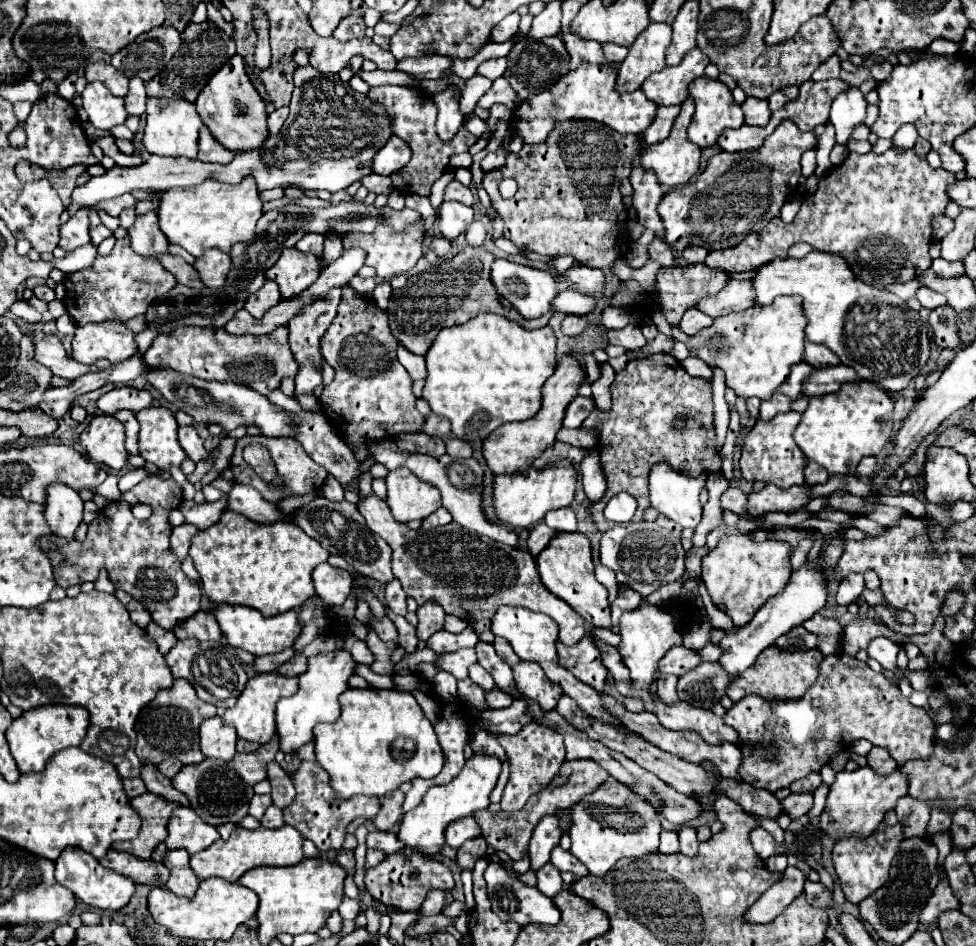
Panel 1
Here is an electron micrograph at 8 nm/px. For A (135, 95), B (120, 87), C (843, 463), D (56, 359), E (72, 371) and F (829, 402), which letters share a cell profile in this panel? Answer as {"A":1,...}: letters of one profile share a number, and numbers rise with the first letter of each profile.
{"A":1,"B":2,"C":3,"D":4,"E":4,"F":3}

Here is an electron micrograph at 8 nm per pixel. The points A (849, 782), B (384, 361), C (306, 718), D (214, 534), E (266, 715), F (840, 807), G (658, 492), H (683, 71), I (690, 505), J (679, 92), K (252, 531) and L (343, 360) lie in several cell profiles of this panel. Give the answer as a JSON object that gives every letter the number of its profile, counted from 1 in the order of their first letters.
{"A":1,"B":2,"C":3,"D":4,"E":5,"F":1,"G":6,"H":7,"I":6,"J":7,"K":4,"L":2}

